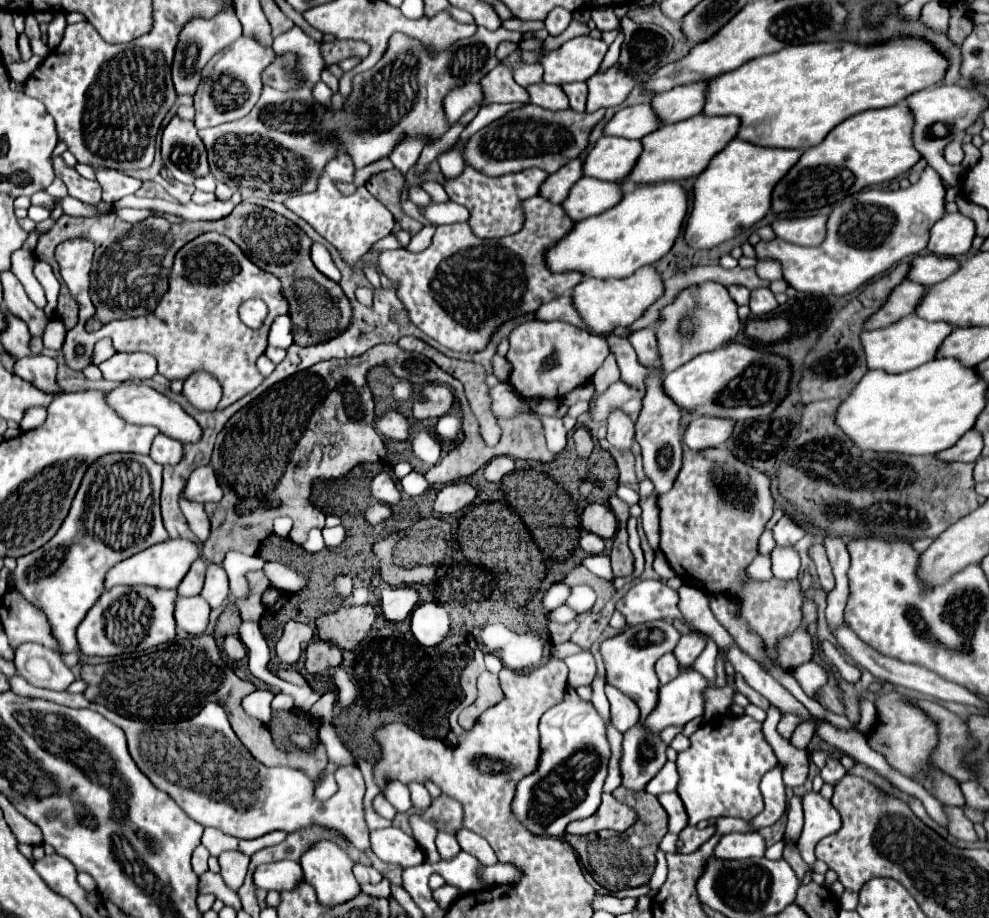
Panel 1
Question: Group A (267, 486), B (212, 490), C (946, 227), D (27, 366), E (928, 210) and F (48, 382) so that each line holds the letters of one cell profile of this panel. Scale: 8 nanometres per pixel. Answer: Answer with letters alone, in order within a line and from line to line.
A
B
C
D F
E

